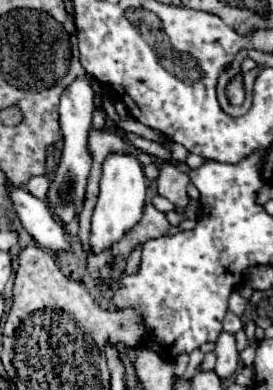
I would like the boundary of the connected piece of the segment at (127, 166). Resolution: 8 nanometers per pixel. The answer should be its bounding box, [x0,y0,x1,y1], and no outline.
[89,153,145,253]

